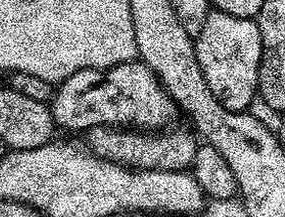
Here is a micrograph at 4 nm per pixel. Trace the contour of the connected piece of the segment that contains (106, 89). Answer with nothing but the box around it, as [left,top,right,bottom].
[48,59,179,131]

